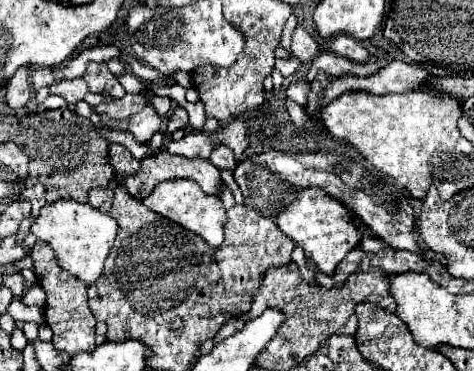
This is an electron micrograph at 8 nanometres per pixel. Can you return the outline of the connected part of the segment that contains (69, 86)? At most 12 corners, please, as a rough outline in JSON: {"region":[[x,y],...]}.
{"region":[[84,78],[62,80],[50,94],[62,96],[70,106],[90,92]]}

